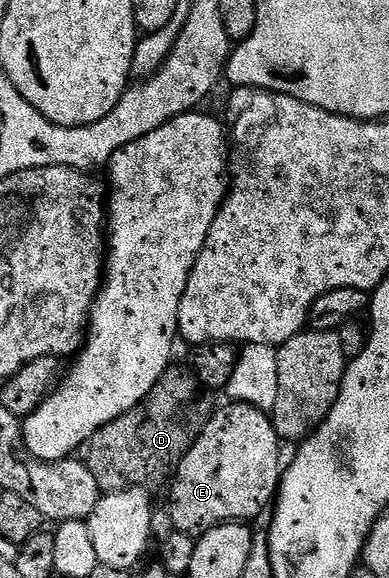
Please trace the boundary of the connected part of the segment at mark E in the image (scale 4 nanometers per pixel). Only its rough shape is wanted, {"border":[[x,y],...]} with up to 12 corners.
{"border":[[262,408],[214,410],[177,466],[173,531],[253,521],[281,486]]}

